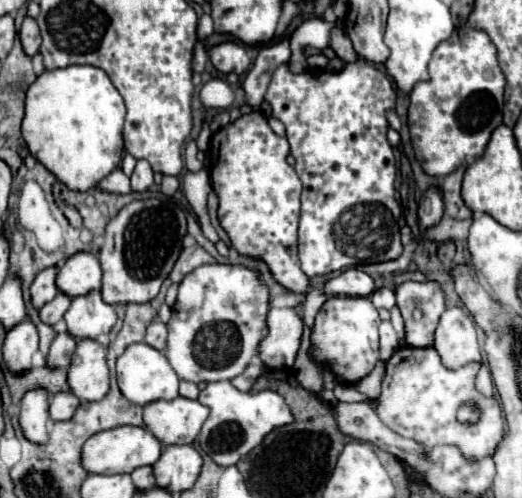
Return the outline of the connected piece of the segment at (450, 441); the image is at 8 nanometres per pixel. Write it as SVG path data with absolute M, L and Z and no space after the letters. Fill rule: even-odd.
M397 347L395 353L391 355L391 359L387 361L387 373L381 385L381 395L375 399L375 409L379 419L395 433L409 437L417 443L421 443L425 449L431 449L435 445L455 445L465 459L485 459L491 457L495 453L495 447L499 445L499 441L505 435L505 425L503 425L503 417L499 413L499 403L497 399L487 399L483 397L477 389L475 389L475 375L479 371L479 363L469 363L457 371L449 371L443 367L439 355L435 353L433 347ZM469 403L477 403L481 415L475 423L459 423L457 421L457 409Z

